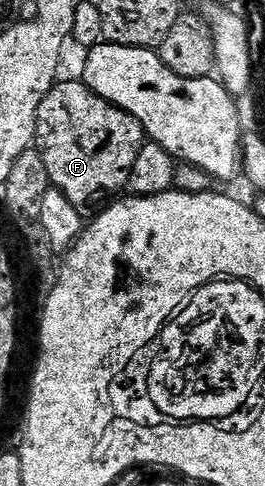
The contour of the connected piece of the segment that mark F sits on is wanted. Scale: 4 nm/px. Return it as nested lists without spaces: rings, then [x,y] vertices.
[[[58,81],[53,84],[37,110],[35,133],[35,149],[43,157],[43,165],[47,165],[50,184],[61,190],[63,197],[67,197],[71,205],[82,209],[88,208],[88,203],[93,203],[104,195],[116,196],[116,191],[120,187],[122,190],[128,184],[131,165],[135,165],[135,157],[139,157],[139,149],[147,141],[140,121],[131,117],[131,113],[119,109],[114,103],[99,97],[84,81]]]

